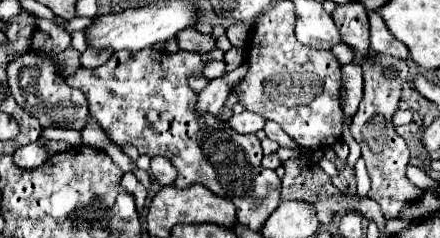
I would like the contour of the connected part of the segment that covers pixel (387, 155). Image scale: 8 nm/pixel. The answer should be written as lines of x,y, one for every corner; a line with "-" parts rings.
375,55
375,59
379,59
379,67
363,67
365,95
357,113
353,115
351,135
361,145
361,157
367,165
367,173
371,179
371,191
367,193
367,197
379,203
387,219
399,219
403,209
407,209
413,201
423,197
423,191
415,187
405,175
411,155
405,139
395,133
395,125
391,121
393,113
397,111
401,87
407,81
409,69
403,59
391,59
389,55

